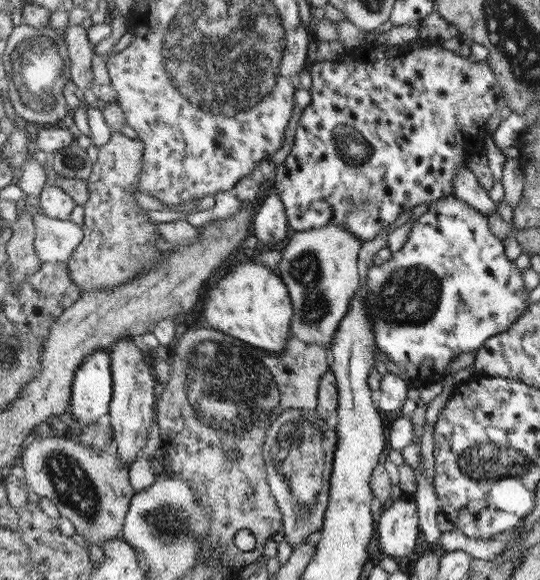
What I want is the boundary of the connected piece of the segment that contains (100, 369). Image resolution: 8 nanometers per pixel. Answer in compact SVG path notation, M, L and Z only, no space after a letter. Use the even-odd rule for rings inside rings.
M99 349L80 368L74 384L71 413L82 427L105 422L114 397L113 356Z

